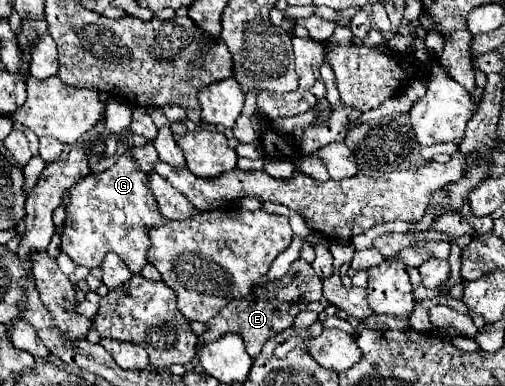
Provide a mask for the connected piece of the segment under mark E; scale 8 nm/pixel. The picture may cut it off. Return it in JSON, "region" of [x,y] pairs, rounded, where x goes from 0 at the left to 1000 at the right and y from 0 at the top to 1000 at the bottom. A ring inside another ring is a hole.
{"region":[[[588,668],[556,725],[541,725],[533,736],[505,741],[493,767],[485,767],[477,777],[457,777],[422,829],[410,834],[410,860],[402,870],[394,870],[394,891],[410,891],[450,860],[465,860],[465,865],[477,865],[477,876],[489,896],[489,917],[497,927],[505,927],[517,912],[517,896],[525,891],[525,881],[533,881],[537,870],[580,845],[584,819],[596,803],[604,803],[612,782],[624,782],[636,772],[640,772],[636,720],[620,705],[616,684]]]}

